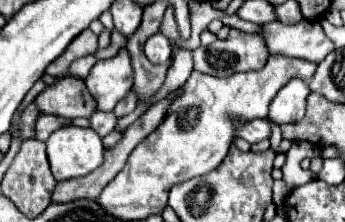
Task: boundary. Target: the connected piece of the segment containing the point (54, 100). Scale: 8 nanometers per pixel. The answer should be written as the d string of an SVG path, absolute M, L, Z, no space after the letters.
M65 76L55 80L35 98L35 106L41 114L53 114L63 118L89 118L95 112L95 102L91 102L91 94L81 78Z

